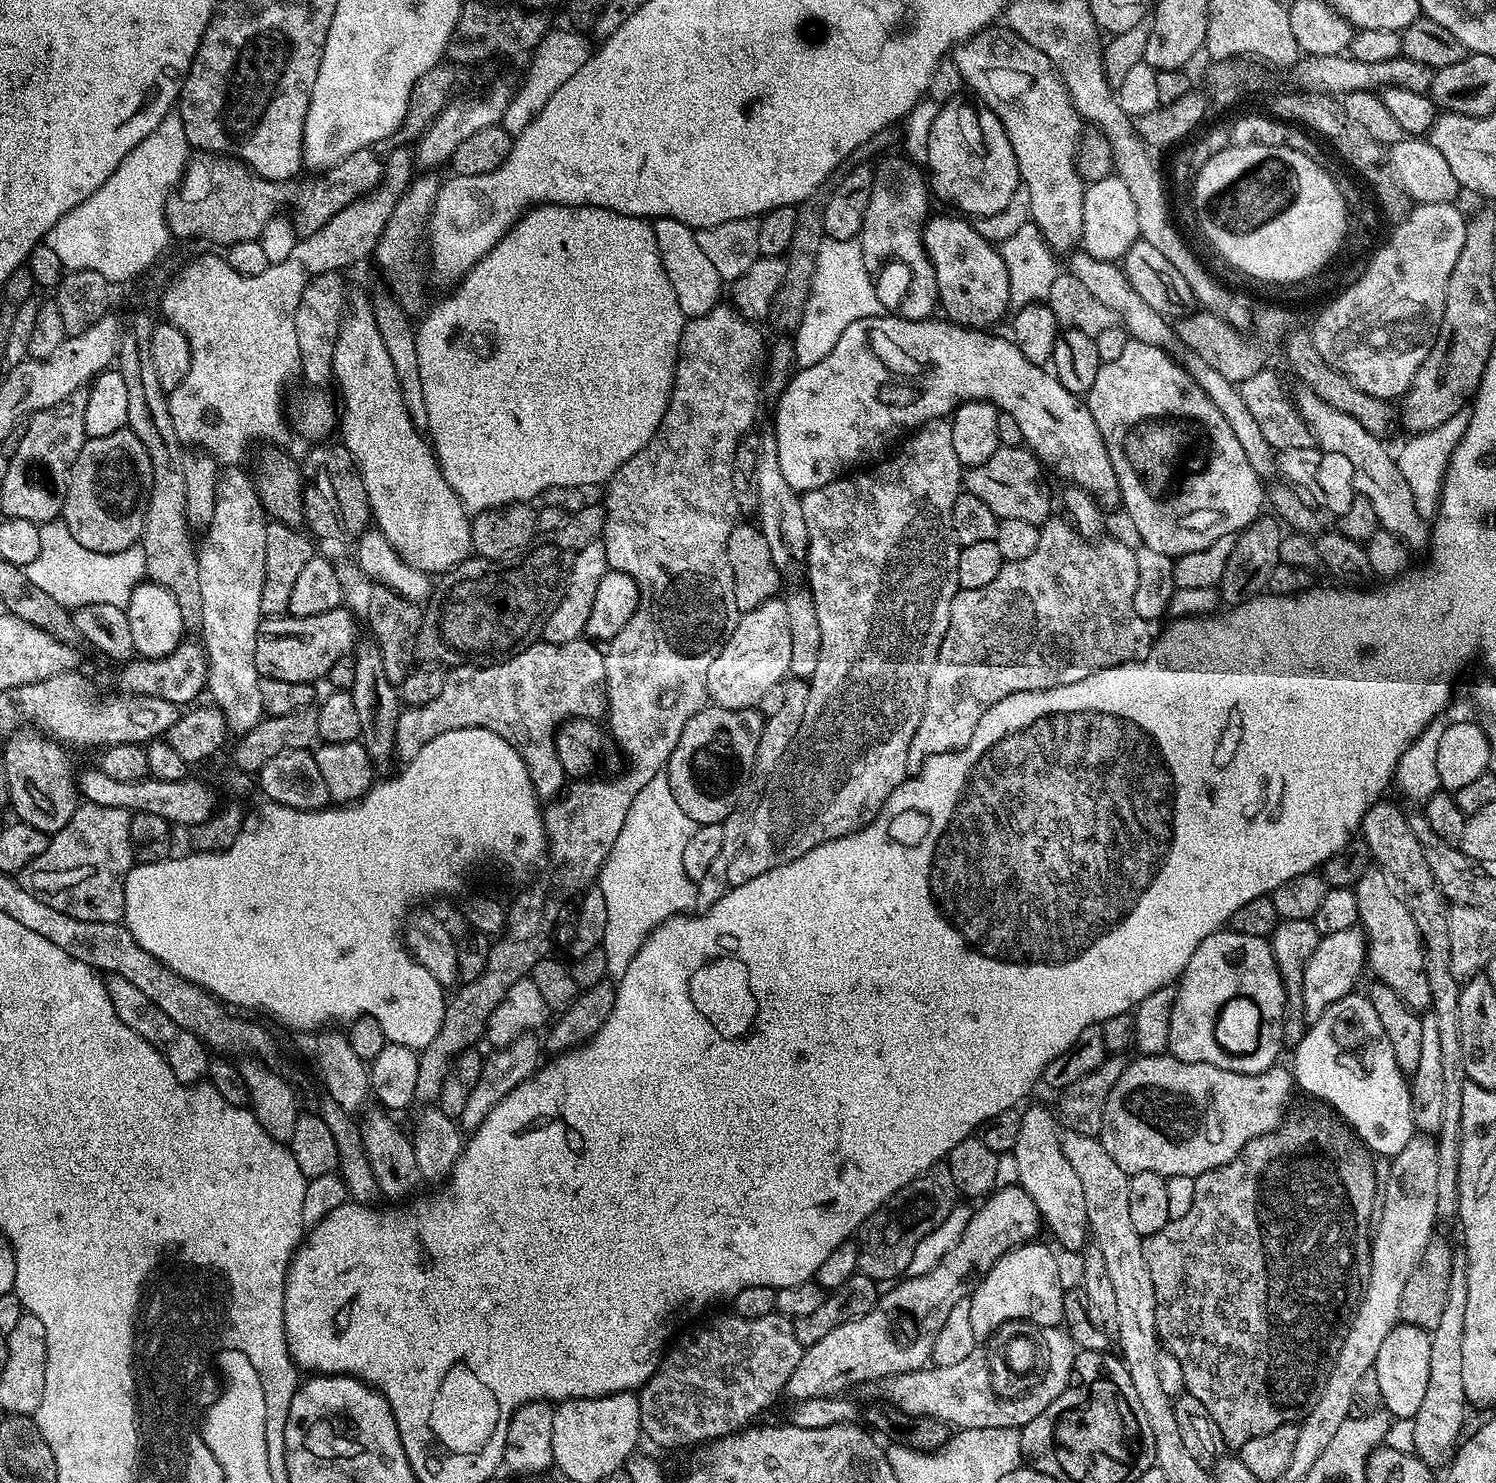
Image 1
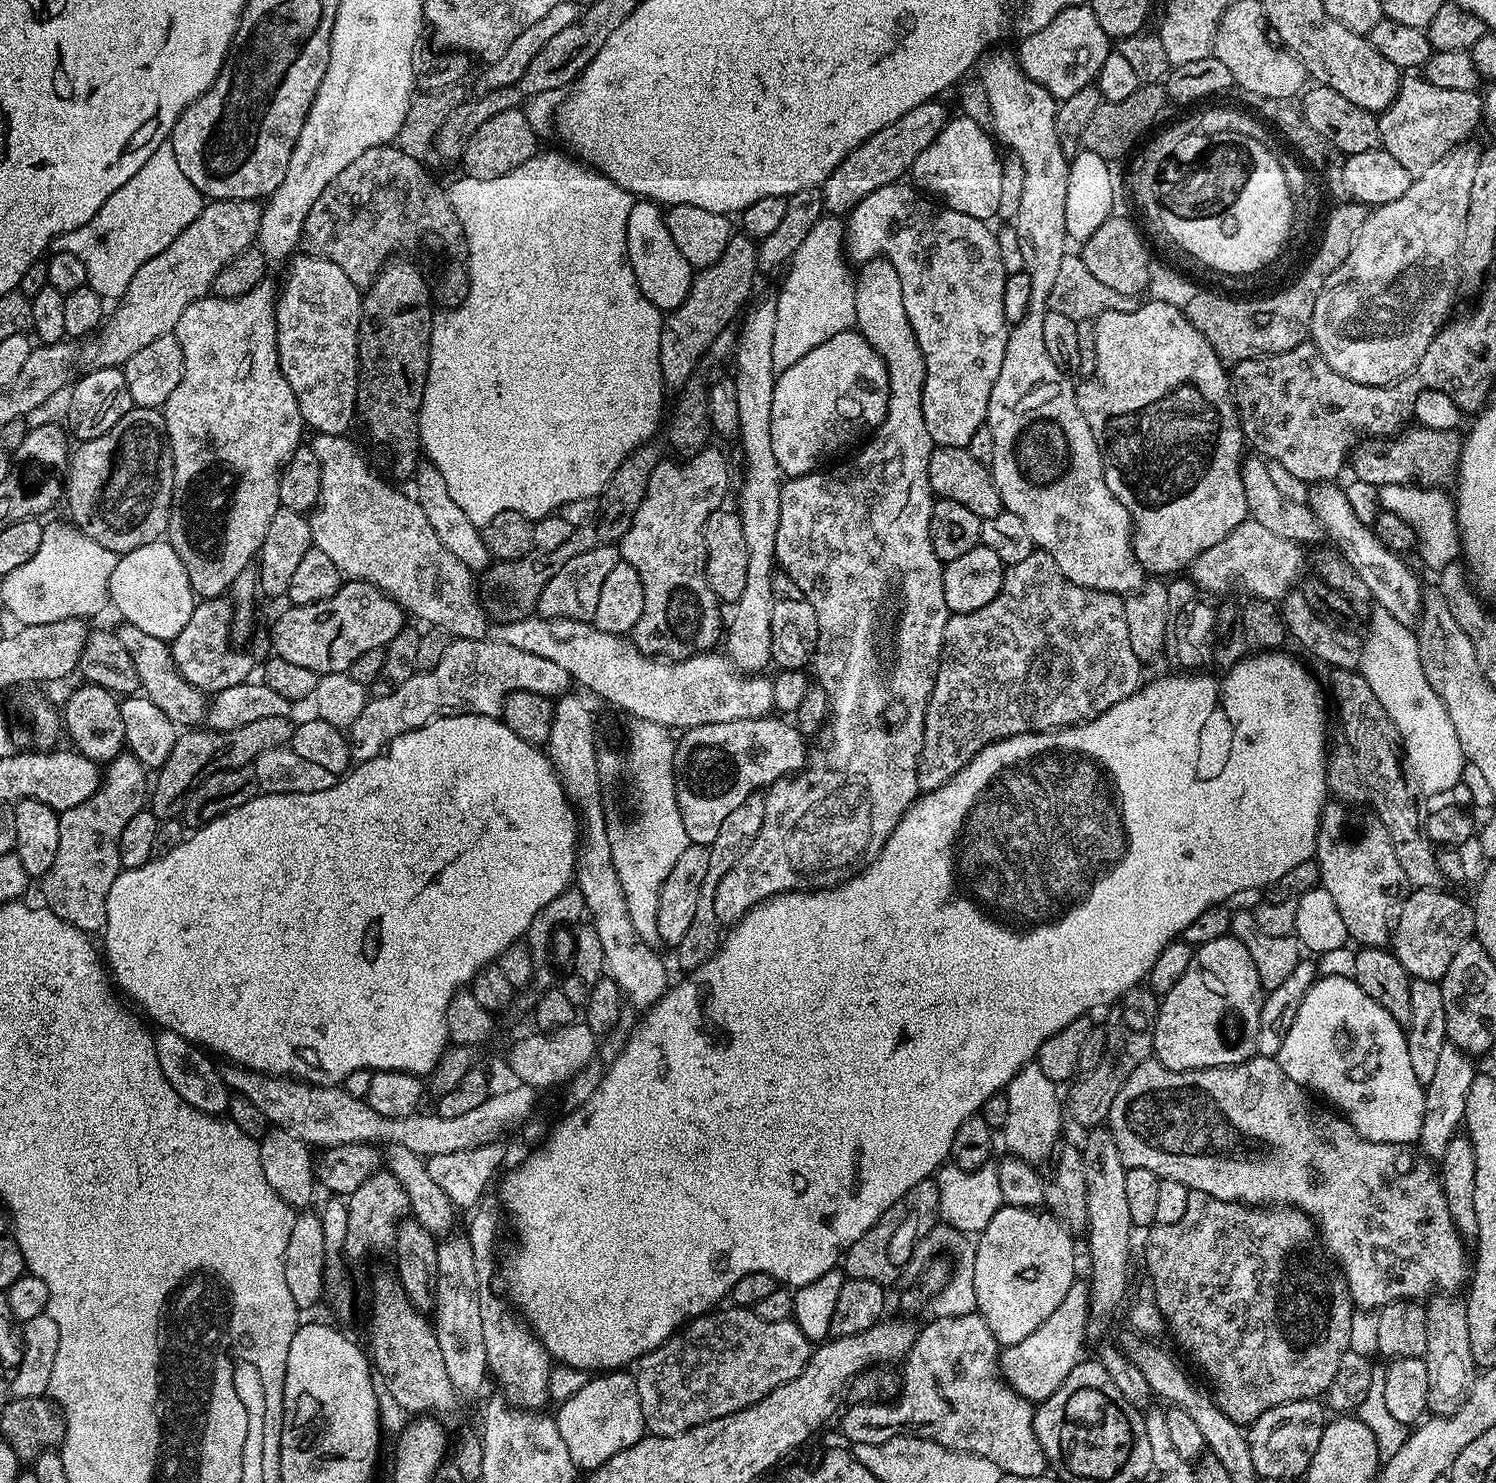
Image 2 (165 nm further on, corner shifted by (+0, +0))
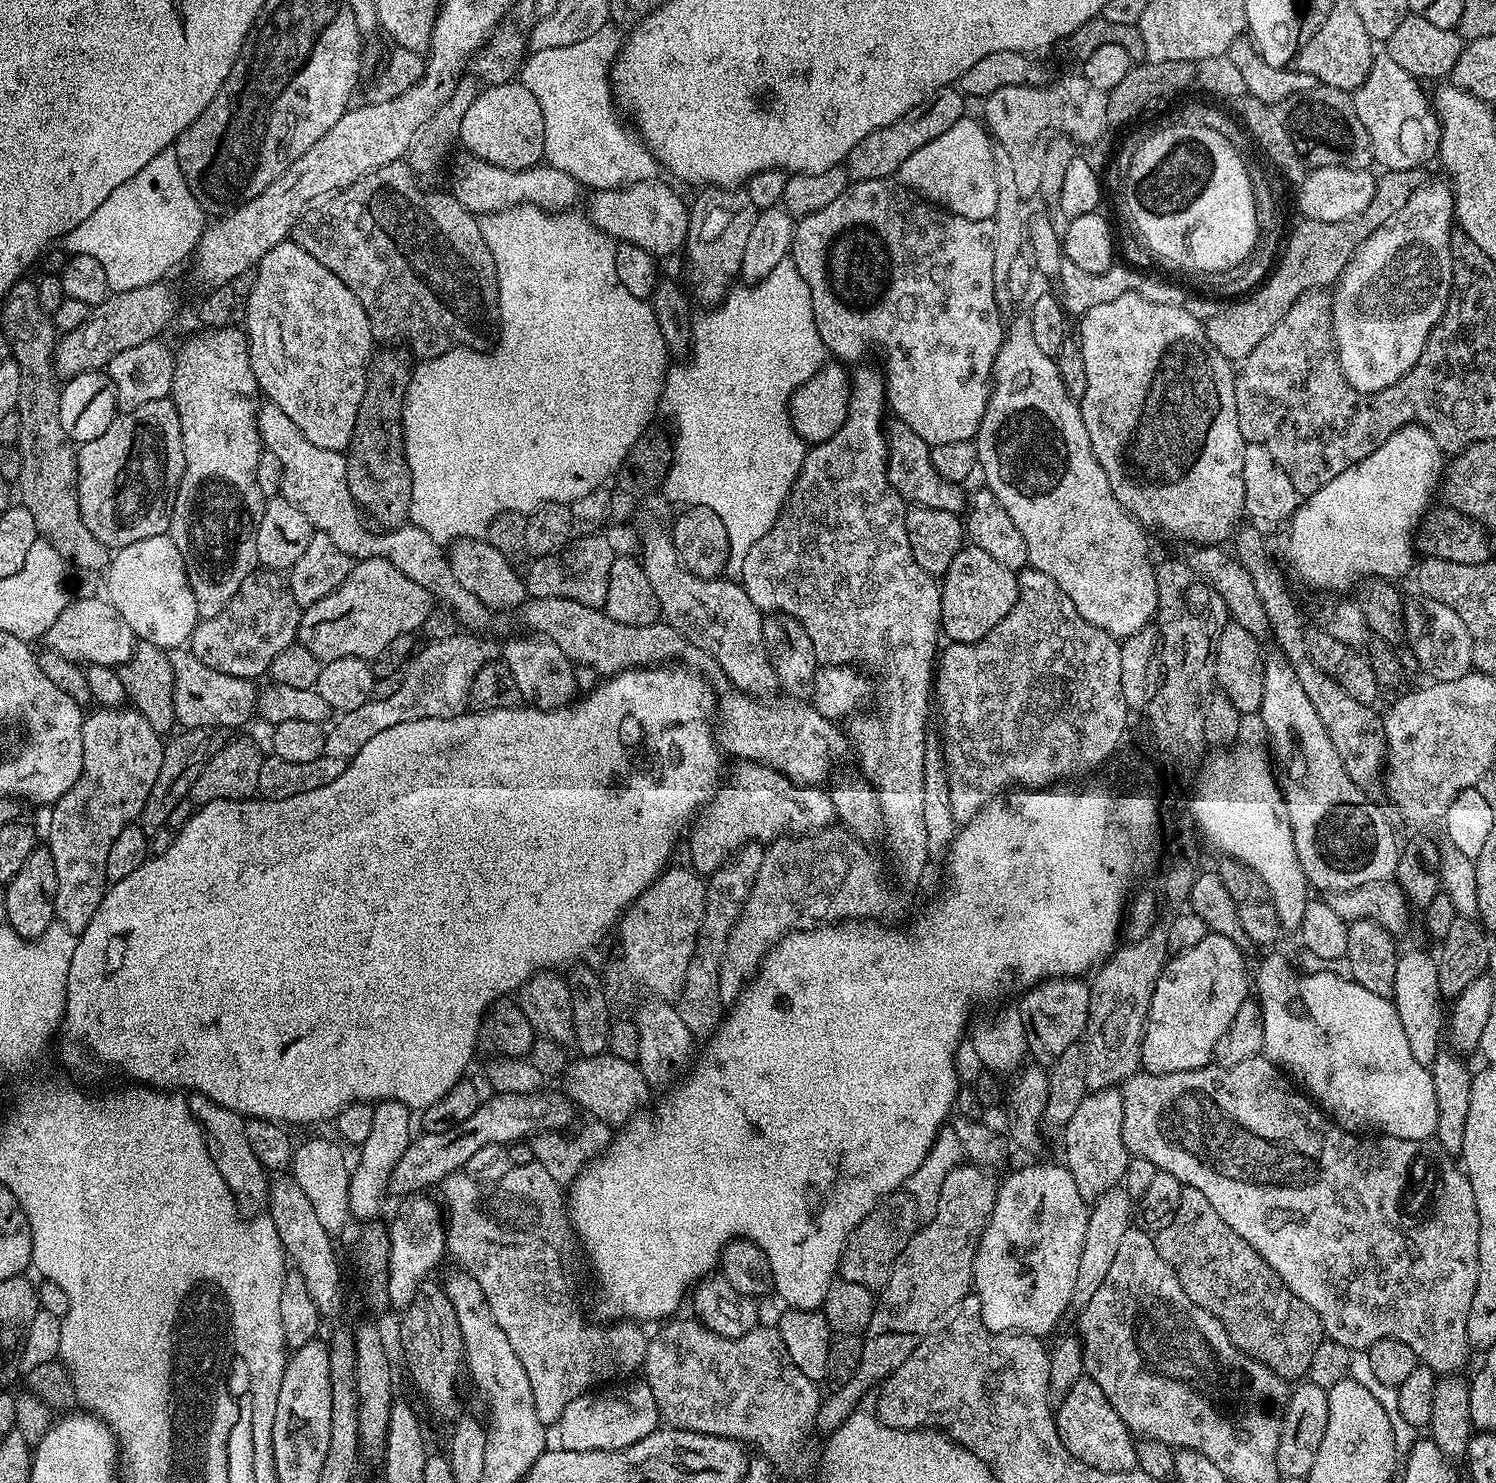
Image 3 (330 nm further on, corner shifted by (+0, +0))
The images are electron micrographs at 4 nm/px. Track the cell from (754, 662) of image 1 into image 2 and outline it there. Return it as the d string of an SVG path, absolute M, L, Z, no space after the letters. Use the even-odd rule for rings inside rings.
M769 298L754 304L743 313L744 325L738 328L738 341L734 353L734 365L736 364L734 379L740 423L738 441L740 440L744 450L744 481L740 484L738 511L748 552L746 581L740 599L734 602L734 614L729 626L727 623L724 634L724 643L726 642L724 650L729 660L748 674L763 671L763 667L768 666L771 661L770 613L773 578L776 575L775 556L782 483L778 458L774 458L774 446L770 446L770 410L774 402L774 386L778 375L772 357L776 301Z

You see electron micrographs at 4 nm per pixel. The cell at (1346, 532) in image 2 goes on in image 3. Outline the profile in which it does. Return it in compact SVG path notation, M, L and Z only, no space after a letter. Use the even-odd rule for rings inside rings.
M1425 599L1423 603L1424 608L1405 607L1404 636L1428 678L1433 681L1454 682L1474 668L1474 646L1470 630L1466 630L1466 622L1462 622L1462 618L1458 618L1458 614L1450 610L1450 606L1430 599Z

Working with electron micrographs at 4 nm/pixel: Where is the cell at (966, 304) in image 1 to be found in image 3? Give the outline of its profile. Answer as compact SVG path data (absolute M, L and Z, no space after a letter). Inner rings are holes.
M895 179L857 180L830 206L822 206L822 210L812 212L803 217L795 225L792 233L791 263L796 265L798 274L806 282L810 290L810 302L814 310L814 322L818 326L818 334L822 338L827 355L840 362L860 360L868 352L868 343L884 351L884 391L886 404L895 419L906 422L918 438L922 438L929 446L946 442L962 442L972 440L980 428L982 414L986 414L988 393L992 387L992 367L994 358L1002 346L1006 335L1005 321L1000 321L1002 311L995 302L994 279L994 222L990 220L971 220L962 218L953 212L945 212L939 206L933 206L923 199L917 198Z

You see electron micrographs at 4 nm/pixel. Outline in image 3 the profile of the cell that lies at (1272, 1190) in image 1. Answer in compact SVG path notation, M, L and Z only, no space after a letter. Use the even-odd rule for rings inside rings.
M1181 1187L1174 1214L1157 1232L1160 1233L1155 1233L1154 1239L1158 1254L1178 1274L1186 1298L1214 1314L1238 1350L1261 1360L1283 1380L1296 1382L1307 1373L1310 1358L1314 1358L1314 1350L1322 1339L1318 1314L1295 1296L1265 1260L1218 1218L1218 1210L1210 1206L1199 1190Z

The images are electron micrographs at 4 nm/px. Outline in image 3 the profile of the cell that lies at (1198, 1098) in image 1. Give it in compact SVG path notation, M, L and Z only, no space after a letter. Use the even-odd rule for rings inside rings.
M1263 1054L1246 1058L1229 1068L1209 1066L1174 1074L1137 1071L1122 1085L1122 1138L1132 1156L1154 1162L1156 1169L1174 1174L1183 1187L1199 1190L1209 1200L1210 1206L1218 1210L1218 1218L1222 1218L1238 1238L1245 1240L1265 1260L1270 1270L1274 1270L1274 1274L1295 1296L1302 1298L1302 1302L1318 1314L1327 1339L1349 1350L1366 1350L1382 1338L1394 1338L1398 1342L1406 1342L1421 1365L1435 1358L1436 1352L1432 1347L1439 1336L1444 1340L1452 1339L1458 1351L1469 1351L1468 1311L1478 1286L1480 1219L1474 1186L1470 1186L1468 1175L1439 1144L1428 1140L1347 1132L1325 1115L1303 1091L1297 1090L1293 1081Z

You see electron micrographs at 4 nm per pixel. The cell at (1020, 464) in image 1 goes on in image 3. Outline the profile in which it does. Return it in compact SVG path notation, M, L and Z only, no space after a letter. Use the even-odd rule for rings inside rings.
M892 418L887 421L888 437L888 480L892 488L905 502L912 506L963 513L966 508L966 492L958 484L952 484L934 470L931 447L906 422Z

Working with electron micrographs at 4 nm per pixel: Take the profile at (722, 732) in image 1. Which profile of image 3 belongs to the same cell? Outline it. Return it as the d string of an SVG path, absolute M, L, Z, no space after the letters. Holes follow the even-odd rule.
M752 760L733 765L732 773L729 776L727 773L711 802L701 807L686 836L687 863L701 876L707 878L719 870L743 844L771 842L789 834L802 836L818 832L836 820L834 802L823 787L795 783L773 768L755 764Z

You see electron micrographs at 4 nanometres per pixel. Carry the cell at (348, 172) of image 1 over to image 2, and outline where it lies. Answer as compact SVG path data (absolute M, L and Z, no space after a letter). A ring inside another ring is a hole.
M395 143L374 146L366 154L354 158L322 194L308 215L306 225L306 248L313 256L342 266L346 278L354 286L367 290L376 281L376 275L388 263L393 254L400 254L405 248L407 255L418 265L432 290L433 301L444 308L461 304L468 293L468 247L462 230L462 222L450 206L447 191L432 181L425 165L414 157L404 154Z

